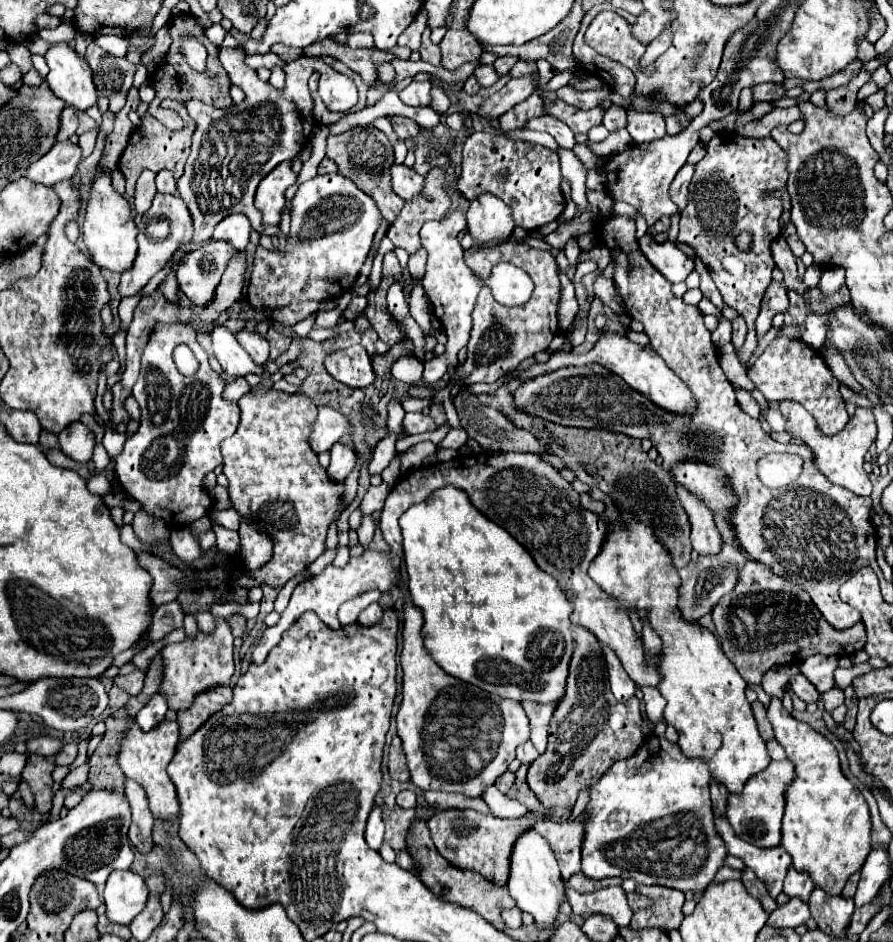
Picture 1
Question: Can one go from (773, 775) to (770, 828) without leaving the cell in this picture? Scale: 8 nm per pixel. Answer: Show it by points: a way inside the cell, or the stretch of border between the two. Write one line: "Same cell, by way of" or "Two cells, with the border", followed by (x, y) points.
Same cell, by way of (777, 812)

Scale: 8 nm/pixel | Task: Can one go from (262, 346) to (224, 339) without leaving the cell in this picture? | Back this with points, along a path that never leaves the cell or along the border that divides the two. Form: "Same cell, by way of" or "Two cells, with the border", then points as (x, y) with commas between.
Two cells, with the border (235, 335), (240, 346), (247, 351), (251, 359), (257, 365), (266, 367)

